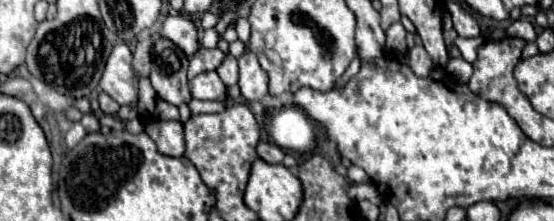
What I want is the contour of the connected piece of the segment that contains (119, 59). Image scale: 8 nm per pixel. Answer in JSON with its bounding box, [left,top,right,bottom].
[99,43,137,105]

